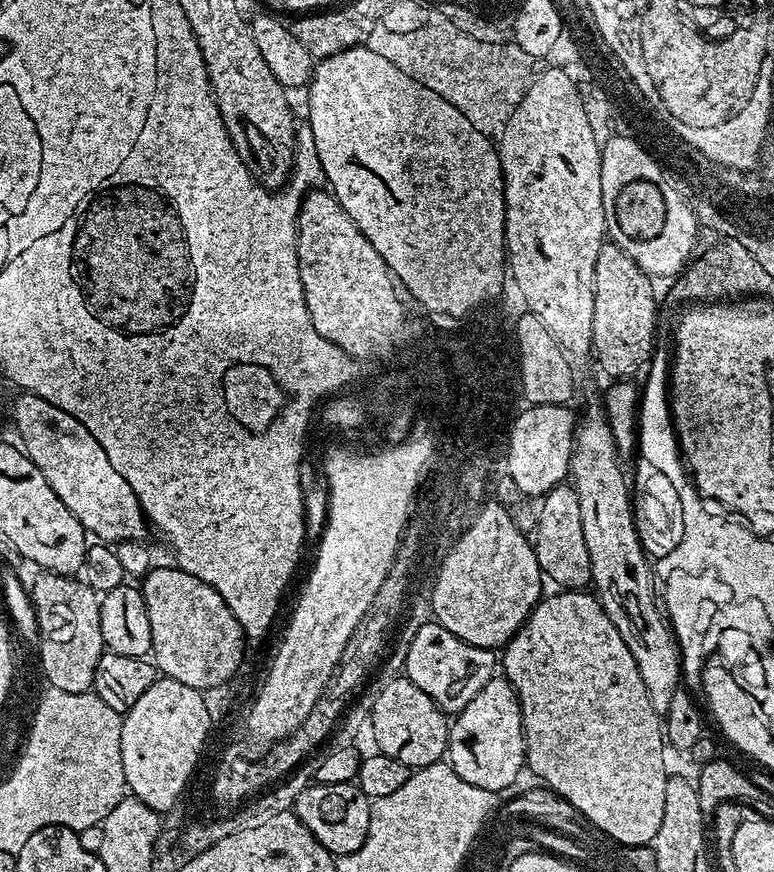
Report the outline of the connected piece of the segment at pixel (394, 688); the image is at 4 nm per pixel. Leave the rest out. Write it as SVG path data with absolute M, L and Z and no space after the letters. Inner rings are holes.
M397 678L385 688L374 706L370 730L371 728L372 736L376 739L375 751L386 758L394 758L394 762L406 762L406 766L413 770L427 770L439 765L443 761L440 759L446 756L450 748L449 721L436 709L434 702L430 702L430 698L426 698L426 694L422 694L422 690L418 690L406 678Z

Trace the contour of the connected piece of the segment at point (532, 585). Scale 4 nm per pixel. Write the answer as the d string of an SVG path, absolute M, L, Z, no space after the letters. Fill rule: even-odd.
M485 511L468 529L462 543L451 553L452 561L444 572L444 581L438 586L438 616L479 648L497 650L511 649L518 637L527 632L532 621L540 615L544 596L545 577L540 570L533 549L523 544L513 525L496 512Z

